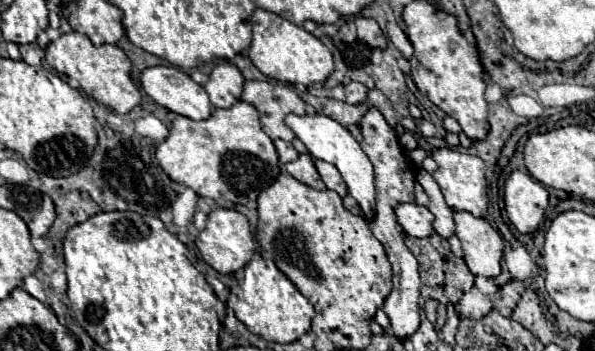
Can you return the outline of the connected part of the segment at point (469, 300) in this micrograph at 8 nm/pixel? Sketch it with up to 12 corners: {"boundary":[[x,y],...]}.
{"boundary":[[477,287],[459,301],[467,319],[483,319],[493,309],[491,299]]}

